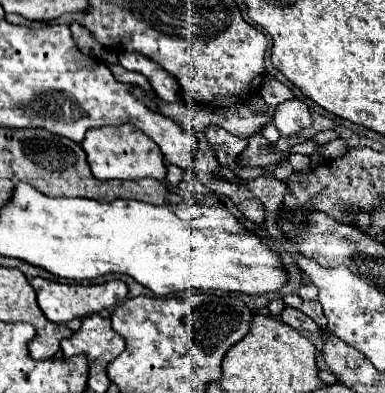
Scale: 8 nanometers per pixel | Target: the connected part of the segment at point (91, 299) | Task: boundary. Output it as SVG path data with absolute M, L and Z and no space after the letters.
M38 276L30 284L36 290L38 304L40 304L42 312L56 324L64 324L64 322L68 322L76 316L90 316L90 314L96 314L98 310L104 310L104 308L114 308L116 304L120 304L128 296L128 286L122 280L110 280L110 282L104 282L104 284L68 286L68 284L52 282L52 280L46 280L46 278Z

